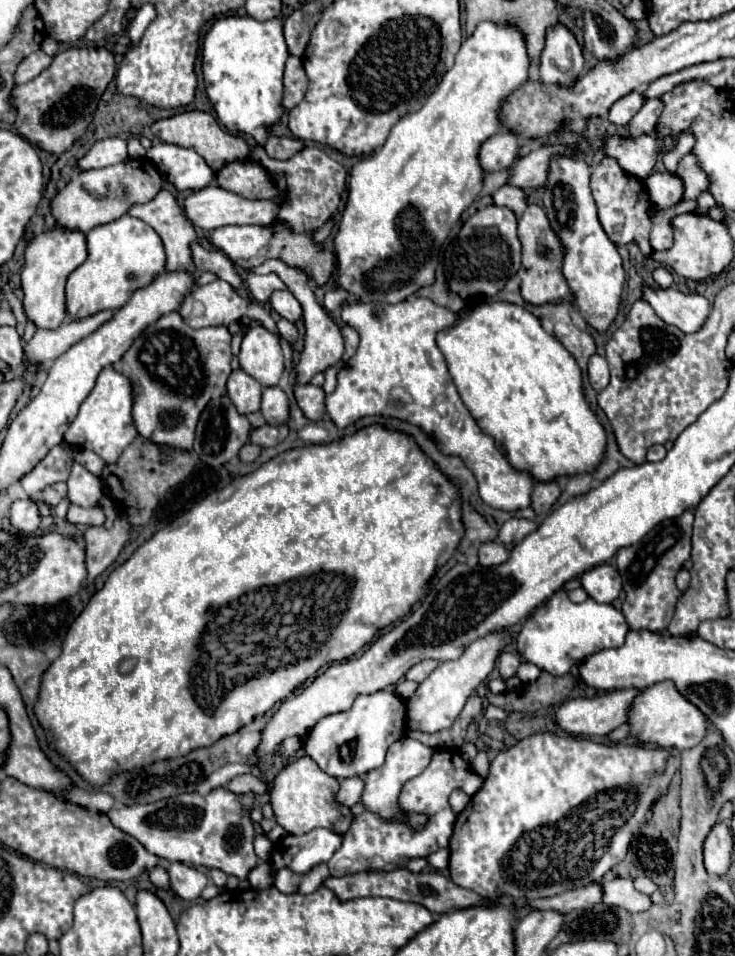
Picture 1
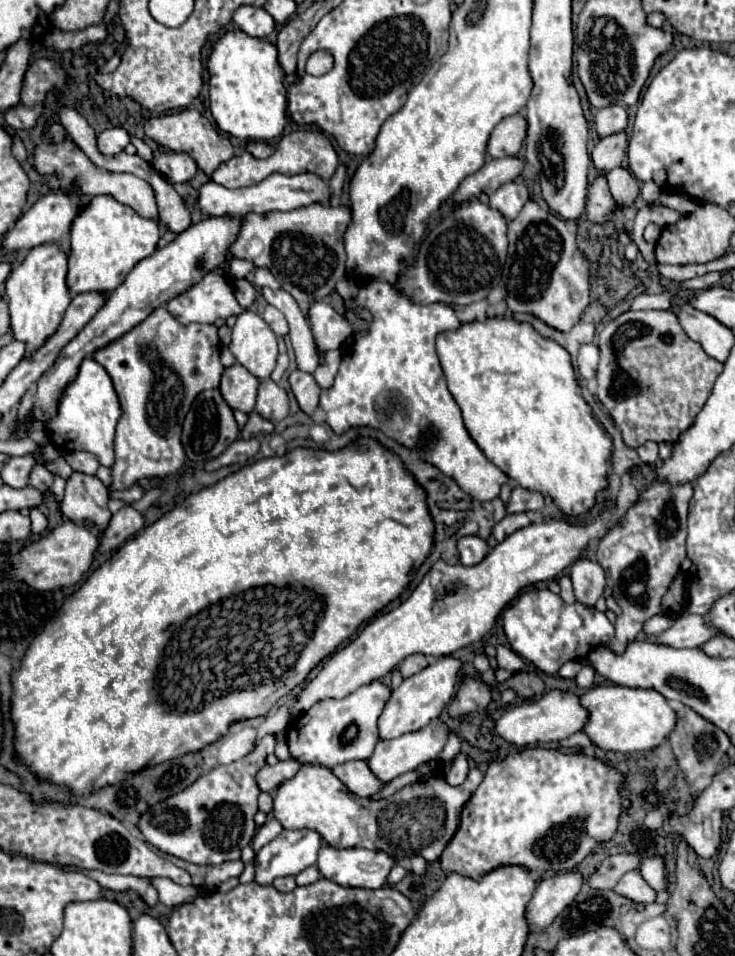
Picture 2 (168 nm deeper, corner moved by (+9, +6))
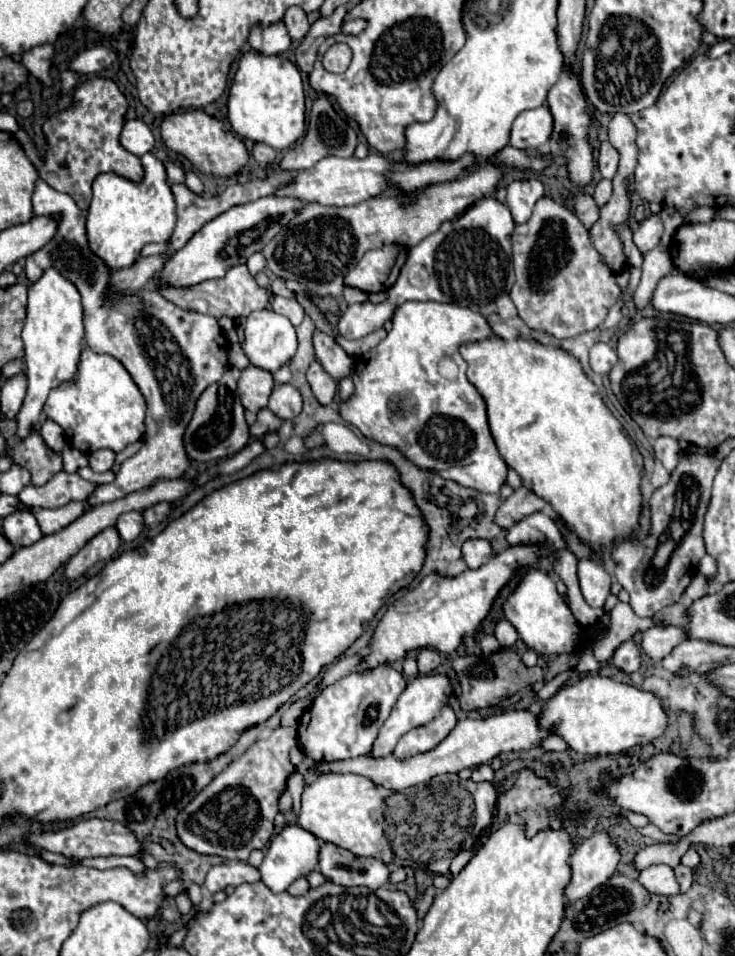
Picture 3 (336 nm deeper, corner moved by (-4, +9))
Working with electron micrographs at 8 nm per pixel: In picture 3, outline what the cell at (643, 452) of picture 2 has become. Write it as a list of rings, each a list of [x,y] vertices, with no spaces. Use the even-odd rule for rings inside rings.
[[[657,437],[653,443],[653,449],[655,449],[655,459],[661,461],[667,471],[673,471],[681,459],[681,447],[679,447],[677,439]]]

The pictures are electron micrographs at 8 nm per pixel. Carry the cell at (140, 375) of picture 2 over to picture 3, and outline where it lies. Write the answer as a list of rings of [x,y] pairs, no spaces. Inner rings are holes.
[[[37,183],[33,193],[33,213],[59,217],[59,221],[55,237],[27,257],[27,279],[35,283],[45,269],[53,267],[77,287],[81,293],[87,345],[95,353],[107,353],[119,359],[147,401],[147,429],[143,435],[143,447],[137,455],[121,465],[113,483],[99,485],[85,501],[71,501],[71,505],[63,505],[59,509],[31,509],[41,531],[51,535],[81,517],[87,507],[117,501],[129,493],[151,487],[157,479],[177,479],[185,475],[189,469],[189,457],[183,449],[183,433],[191,421],[199,395],[211,383],[219,381],[229,369],[229,343],[215,317],[185,311],[163,299],[157,289],[141,289],[139,293],[123,295],[107,305],[111,269],[107,269],[107,263],[89,249],[85,235],[87,211],[81,211],[69,195],[51,189],[47,183]]]

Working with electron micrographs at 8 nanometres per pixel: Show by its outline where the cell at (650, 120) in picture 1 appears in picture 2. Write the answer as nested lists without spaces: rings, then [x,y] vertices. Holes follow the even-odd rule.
[[[626,130],[616,132],[614,136],[602,138],[596,144],[594,152],[592,152],[594,166],[600,172],[608,172],[608,170],[620,166],[622,160],[624,160],[624,156],[626,156],[626,148],[628,148],[628,134],[626,134]]]

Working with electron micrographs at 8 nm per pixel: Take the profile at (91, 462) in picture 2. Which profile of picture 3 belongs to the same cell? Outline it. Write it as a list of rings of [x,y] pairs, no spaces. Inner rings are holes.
[[[99,449],[95,453],[89,455],[89,467],[95,471],[95,473],[105,473],[113,467],[115,463],[115,453],[111,449]]]

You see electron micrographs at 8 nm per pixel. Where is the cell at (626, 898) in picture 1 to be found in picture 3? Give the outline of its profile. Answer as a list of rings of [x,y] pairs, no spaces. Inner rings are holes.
[[[653,865],[641,871],[639,883],[655,895],[677,895],[679,893],[679,883],[675,879],[675,873],[669,865]]]

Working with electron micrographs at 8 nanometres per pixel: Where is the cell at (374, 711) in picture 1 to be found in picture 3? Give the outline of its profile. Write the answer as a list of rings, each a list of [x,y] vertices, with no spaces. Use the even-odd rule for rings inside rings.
[[[385,663],[373,669],[357,669],[325,687],[299,719],[297,737],[305,757],[313,761],[343,761],[367,755],[405,685],[403,675]]]

